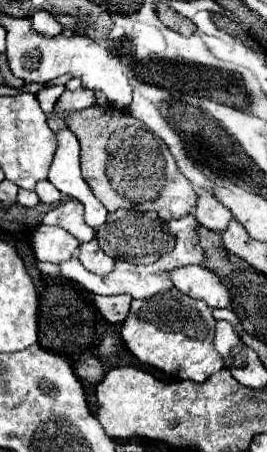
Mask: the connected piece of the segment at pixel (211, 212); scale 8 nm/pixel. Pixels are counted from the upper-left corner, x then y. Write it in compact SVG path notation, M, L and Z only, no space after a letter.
M201 191L197 197L197 211L195 211L195 219L215 231L221 231L223 227L227 227L227 223L231 221L231 211L215 199L215 195L211 195L211 191Z

